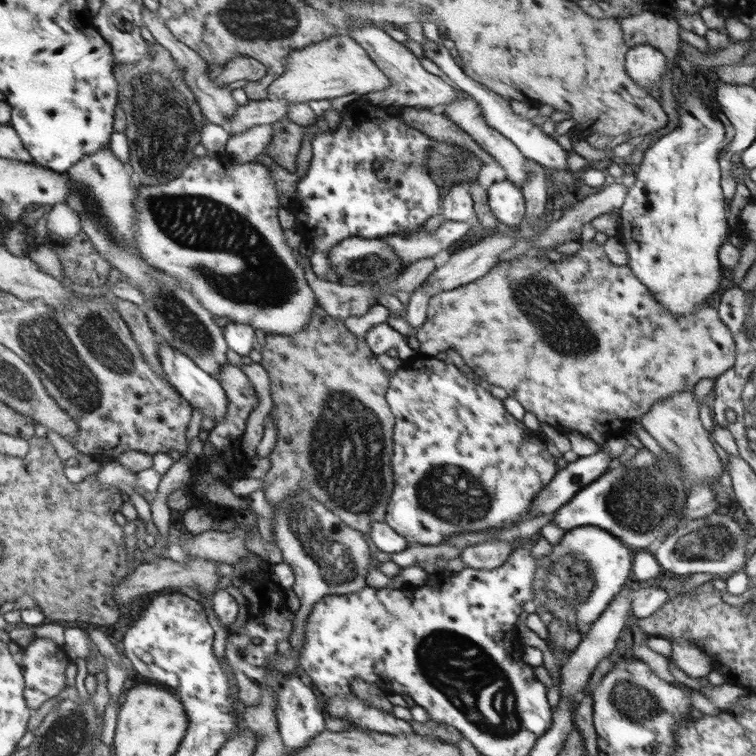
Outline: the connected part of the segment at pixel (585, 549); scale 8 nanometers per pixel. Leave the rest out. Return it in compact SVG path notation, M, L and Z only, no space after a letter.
M590 525L566 532L560 544L550 545L552 554L549 557L536 558L539 570L533 601L549 610L554 617L574 623L580 633L587 634L596 619L607 610L606 604L612 596L626 582L632 568L630 550L606 529Z

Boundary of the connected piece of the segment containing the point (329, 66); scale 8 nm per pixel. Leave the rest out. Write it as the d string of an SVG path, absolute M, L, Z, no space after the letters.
M335 35L327 40L303 48L300 51L293 51L287 57L287 72L272 82L269 89L269 99L288 100L290 103L309 103L313 100L334 99L349 94L366 95L370 92L387 90L391 85L391 79L372 61L367 50L354 41L348 35Z

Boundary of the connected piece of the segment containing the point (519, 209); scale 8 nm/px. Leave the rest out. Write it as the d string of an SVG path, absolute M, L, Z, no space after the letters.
M508 180L496 182L487 190L488 204L494 216L511 229L518 229L524 218L524 197L519 186Z

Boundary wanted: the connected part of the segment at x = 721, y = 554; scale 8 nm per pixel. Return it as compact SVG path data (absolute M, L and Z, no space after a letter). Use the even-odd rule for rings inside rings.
M730 511L712 512L684 524L678 531L672 532L653 550L660 567L675 575L689 576L697 573L707 573L714 577L732 577L736 572L746 572L746 553L748 550L748 536L735 522Z

